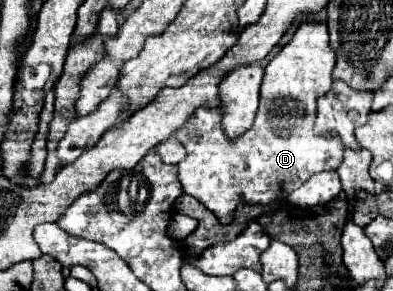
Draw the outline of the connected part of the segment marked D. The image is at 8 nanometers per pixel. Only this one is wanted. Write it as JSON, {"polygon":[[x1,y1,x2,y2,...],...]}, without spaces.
{"polygon":[[305,22,299,26,295,36,283,50,267,64,265,78,261,84,261,102,257,110,257,118,253,126,241,134,239,138,229,138,223,132,221,124,221,112,217,108,197,108,191,120,191,126,195,126,195,140,187,130,177,130,173,136,185,146,187,158,179,162,179,182,183,186,183,192,197,198,207,210,211,210,221,224,229,224,233,220,233,212,237,204,271,204,273,200,287,198,289,190,295,190,301,186,311,174,317,174,319,170,335,170,339,162,343,160,343,144,333,134,315,134,315,100,319,94,325,94,331,88,331,70,335,66,335,52,329,46,329,34,327,26]]}

